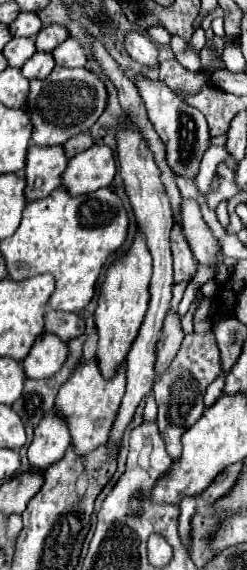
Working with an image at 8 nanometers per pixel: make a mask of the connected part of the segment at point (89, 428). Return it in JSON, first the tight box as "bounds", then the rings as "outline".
{"bounds":[54,360,124,456],"outline":[[[92,360],[84,366],[78,366],[72,372],[72,376],[64,382],[64,386],[56,396],[54,410],[58,416],[64,418],[68,426],[76,456],[88,456],[92,450],[106,444],[108,430],[112,428],[122,396],[124,396],[124,364],[112,380],[106,380],[98,370],[98,362]]]}

